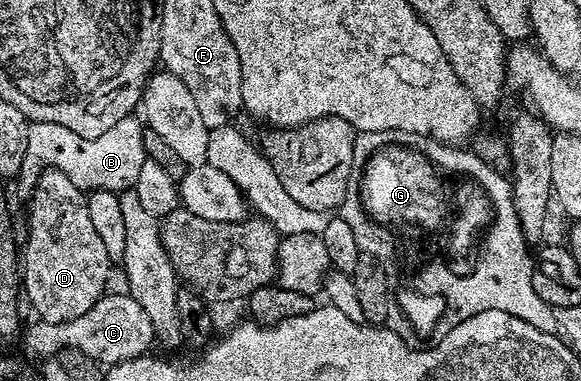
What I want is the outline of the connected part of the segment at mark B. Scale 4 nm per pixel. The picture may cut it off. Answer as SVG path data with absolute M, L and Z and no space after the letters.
M136 115L115 122L115 126L107 130L107 134L99 134L99 138L94 140L84 140L79 134L62 128L56 133L58 136L45 141L45 135L51 132L50 125L47 124L34 123L31 132L27 153L31 164L34 164L37 170L49 169L62 172L82 190L102 188L120 194L132 189L139 178L139 166L143 166L147 158L143 146L143 124Z

